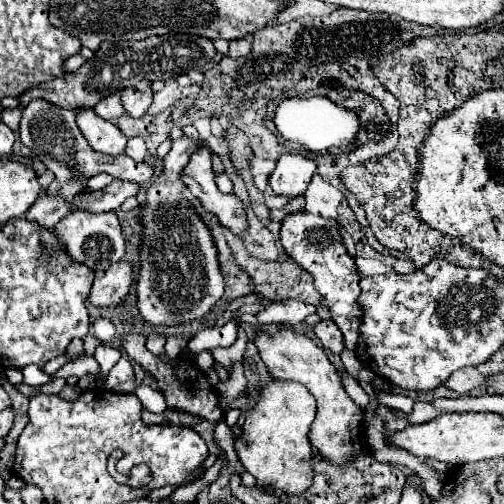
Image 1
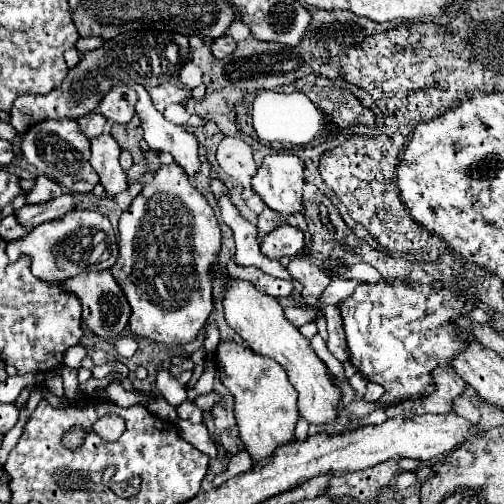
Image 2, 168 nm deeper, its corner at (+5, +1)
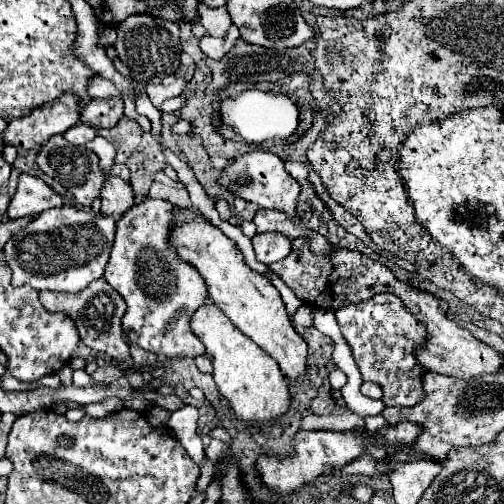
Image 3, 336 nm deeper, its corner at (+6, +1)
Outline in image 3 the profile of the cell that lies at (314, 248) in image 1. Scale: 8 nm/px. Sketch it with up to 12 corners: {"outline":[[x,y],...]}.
{"outline":[[276,232],[256,234],[256,260],[268,266],[284,260],[290,240]]}

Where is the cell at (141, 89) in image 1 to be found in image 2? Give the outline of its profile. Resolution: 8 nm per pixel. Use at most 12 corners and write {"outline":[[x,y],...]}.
{"outline":[[119,84],[103,96],[99,112],[117,124],[135,114],[137,92]]}

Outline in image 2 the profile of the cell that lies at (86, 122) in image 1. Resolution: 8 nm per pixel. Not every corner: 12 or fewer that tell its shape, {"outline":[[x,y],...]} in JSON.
{"outline":[[111,134],[91,138],[91,166],[107,198],[127,188]]}

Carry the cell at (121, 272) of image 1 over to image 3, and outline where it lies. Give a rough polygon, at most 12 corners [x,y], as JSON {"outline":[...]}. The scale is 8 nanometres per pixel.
{"outline":[[104,278],[76,294],[40,292],[80,340],[132,370],[120,318],[126,302]]}

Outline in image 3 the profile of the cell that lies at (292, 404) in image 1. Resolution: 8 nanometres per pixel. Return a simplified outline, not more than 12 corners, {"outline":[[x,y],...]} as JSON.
{"outline":[[212,302],[192,332],[236,416],[264,422],[290,406],[278,362]]}

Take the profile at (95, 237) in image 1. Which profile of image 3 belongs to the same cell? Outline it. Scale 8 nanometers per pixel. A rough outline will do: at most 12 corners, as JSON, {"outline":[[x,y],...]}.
{"outline":[[44,210],[4,246],[14,286],[102,278],[116,220]]}

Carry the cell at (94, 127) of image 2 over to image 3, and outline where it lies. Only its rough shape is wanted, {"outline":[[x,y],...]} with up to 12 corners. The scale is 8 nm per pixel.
{"outline":[[76,124],[62,134],[70,144],[86,144],[96,130]]}

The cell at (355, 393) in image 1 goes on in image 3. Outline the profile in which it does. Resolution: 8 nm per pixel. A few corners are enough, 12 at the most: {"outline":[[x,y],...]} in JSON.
{"outline":[[300,306],[292,314],[296,328],[308,328],[312,324],[312,310]]}

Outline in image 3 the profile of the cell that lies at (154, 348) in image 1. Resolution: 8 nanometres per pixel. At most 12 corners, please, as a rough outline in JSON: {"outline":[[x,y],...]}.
{"outline":[[184,406],[172,412],[168,428],[188,450],[196,466],[206,454],[198,434],[198,410]]}

